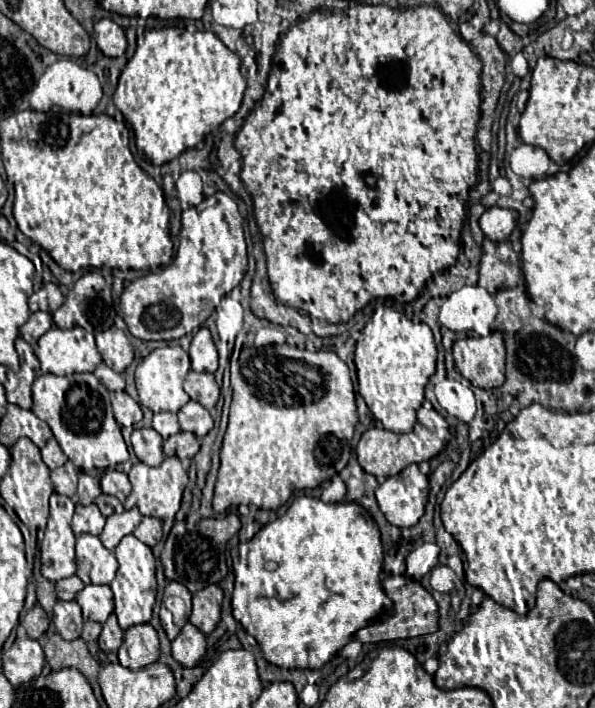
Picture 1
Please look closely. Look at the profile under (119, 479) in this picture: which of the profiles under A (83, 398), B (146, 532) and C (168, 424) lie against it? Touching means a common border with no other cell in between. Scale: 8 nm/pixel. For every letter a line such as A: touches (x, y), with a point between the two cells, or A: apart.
A: touches (110, 468)
B: apart
C: apart

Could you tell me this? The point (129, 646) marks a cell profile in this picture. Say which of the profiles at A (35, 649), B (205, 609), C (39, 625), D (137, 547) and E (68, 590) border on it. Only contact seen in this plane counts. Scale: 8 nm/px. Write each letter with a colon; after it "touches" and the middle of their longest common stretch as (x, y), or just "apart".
A: apart
B: apart
C: apart
D: touches (136, 624)
E: apart

